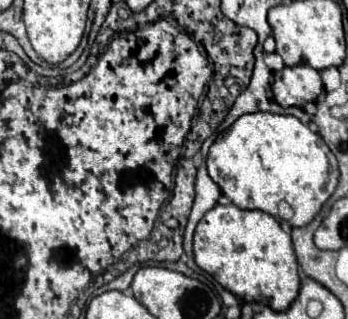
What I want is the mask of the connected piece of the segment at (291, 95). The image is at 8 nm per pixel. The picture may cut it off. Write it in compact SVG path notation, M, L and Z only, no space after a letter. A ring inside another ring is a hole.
M285 66L281 72L273 74L273 98L283 108L301 108L307 102L315 102L323 92L321 74L311 66Z

